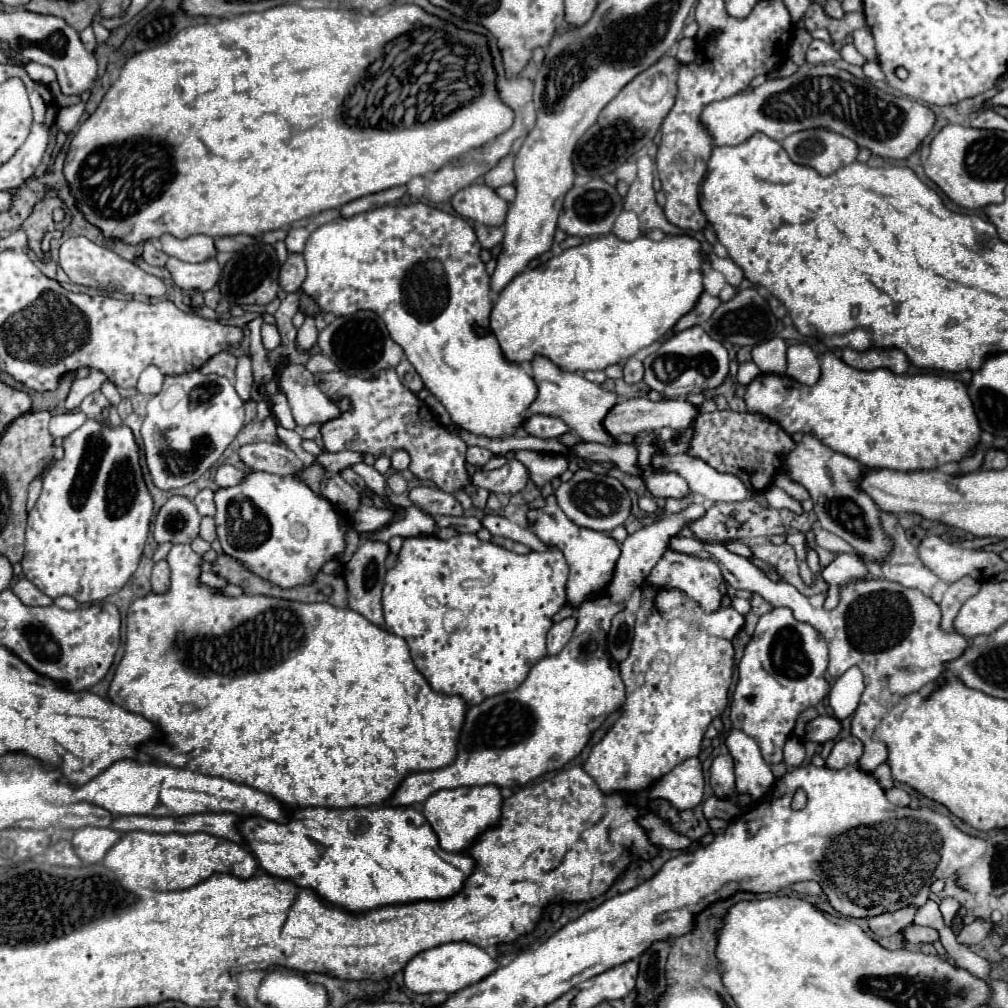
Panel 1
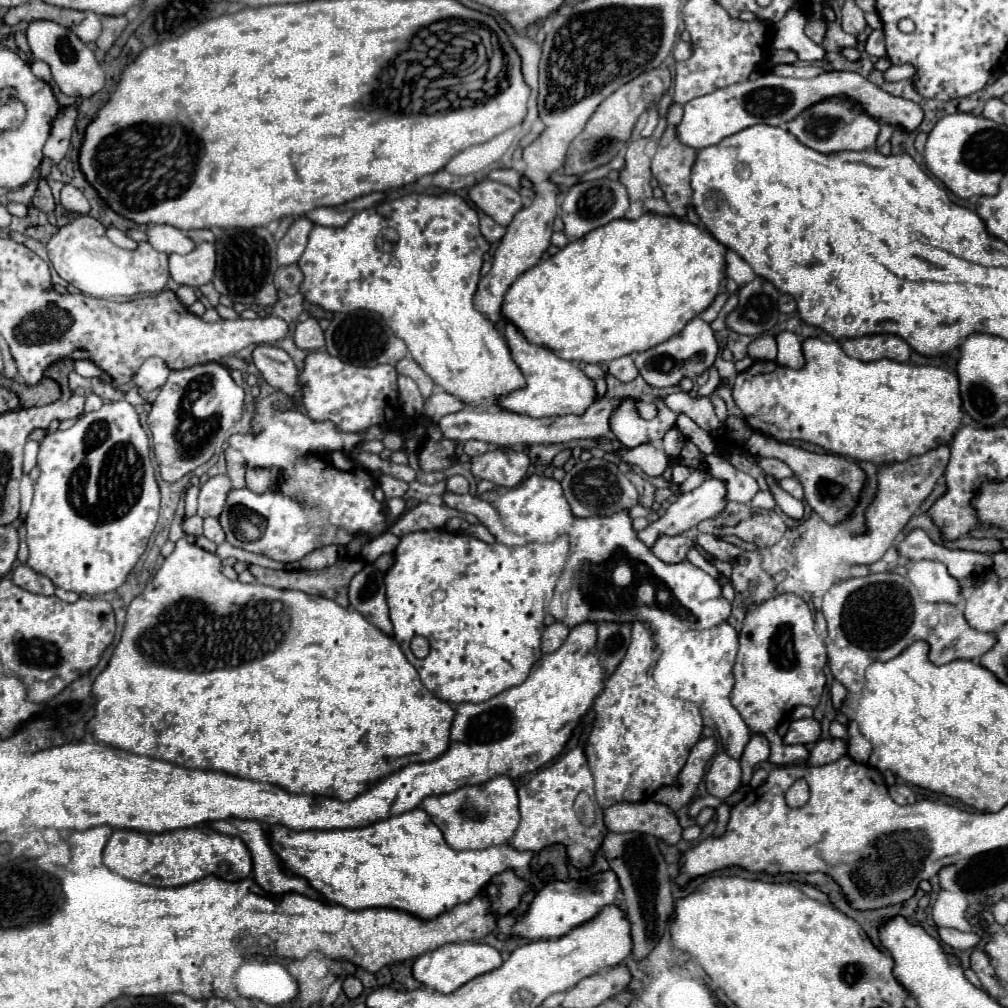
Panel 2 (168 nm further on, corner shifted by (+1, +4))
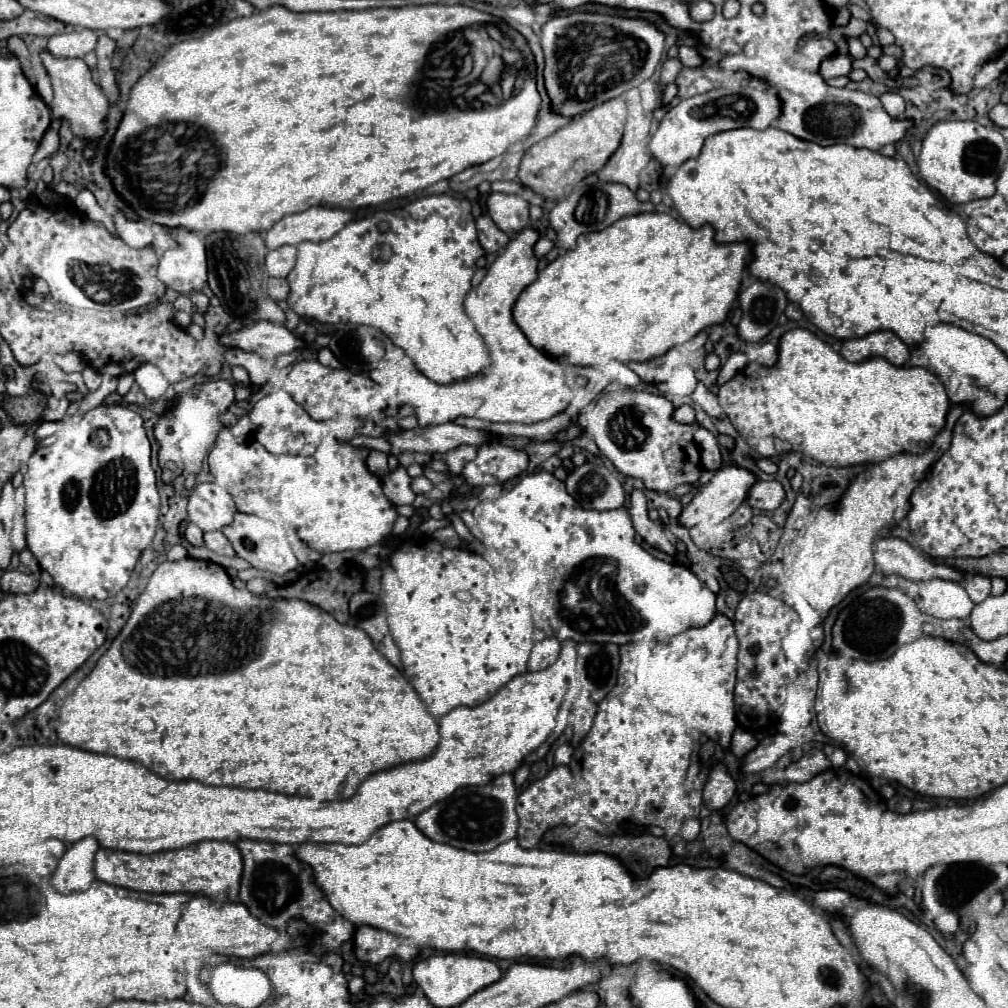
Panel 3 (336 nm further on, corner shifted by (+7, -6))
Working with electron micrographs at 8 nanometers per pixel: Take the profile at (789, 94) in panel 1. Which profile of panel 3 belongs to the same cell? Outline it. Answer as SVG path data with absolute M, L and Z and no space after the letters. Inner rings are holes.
M736 87L736 89L716 89L704 95L694 95L690 99L682 99L678 105L670 107L664 119L658 125L658 131L652 135L648 143L648 153L660 161L664 167L678 167L686 159L694 159L698 151L702 149L702 143L706 137L718 133L718 131L728 131L728 129L738 129L738 127L752 127L752 129L766 129L776 123L780 111L780 99L778 91L774 87Z

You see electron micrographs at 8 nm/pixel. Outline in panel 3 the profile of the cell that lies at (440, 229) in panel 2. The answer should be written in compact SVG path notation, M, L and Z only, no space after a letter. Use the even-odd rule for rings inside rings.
M428 195L398 211L380 211L350 221L328 241L300 243L296 267L286 277L290 283L286 303L298 315L312 317L320 323L344 321L376 327L386 333L394 345L402 347L426 377L436 383L452 383L454 379L466 379L466 375L484 371L486 363L490 363L484 339L474 331L464 311L464 297L470 291L470 279L482 255L484 249L476 237L470 201L452 195ZM382 221L390 225L388 231L378 229Z

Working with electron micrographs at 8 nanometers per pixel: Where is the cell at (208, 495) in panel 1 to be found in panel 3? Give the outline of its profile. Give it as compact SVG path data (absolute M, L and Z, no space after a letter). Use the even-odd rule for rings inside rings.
M200 483L192 489L188 501L188 521L196 523L202 531L222 529L232 523L236 505L228 491L214 483Z

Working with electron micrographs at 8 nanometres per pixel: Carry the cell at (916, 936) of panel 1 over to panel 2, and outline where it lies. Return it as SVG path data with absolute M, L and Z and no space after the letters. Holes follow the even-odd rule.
M938 927L938 935L946 945L950 945L954 949L960 949L960 951L962 949L972 949L982 941L982 937L978 933L962 933L962 931L948 929L948 927Z

